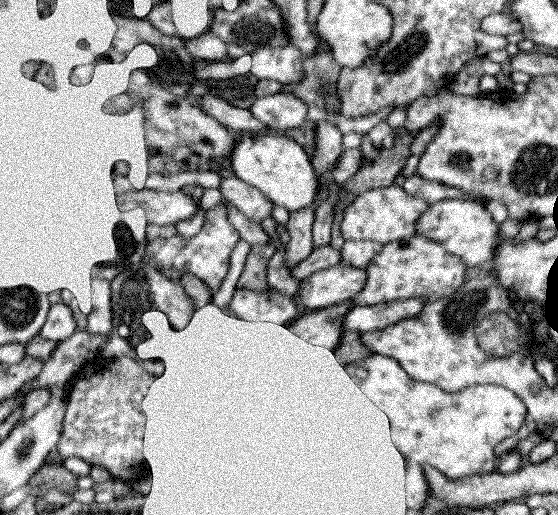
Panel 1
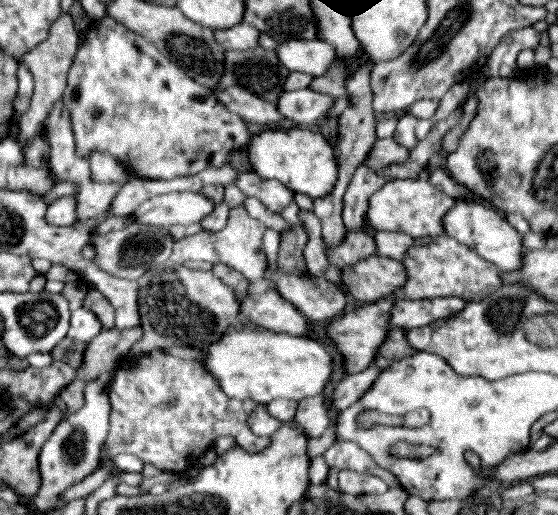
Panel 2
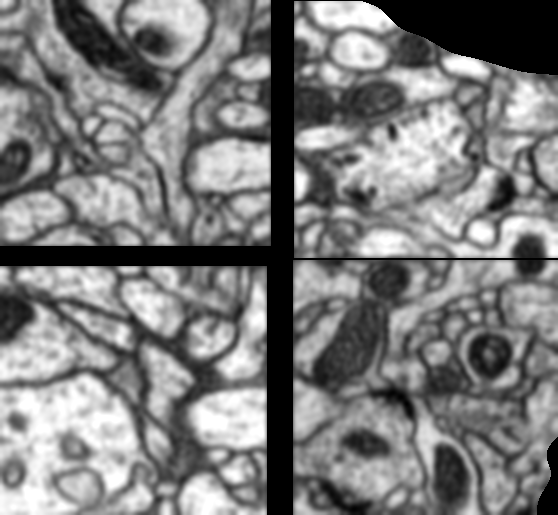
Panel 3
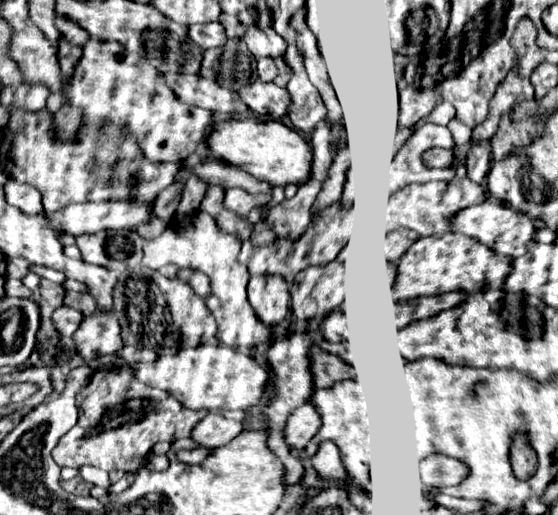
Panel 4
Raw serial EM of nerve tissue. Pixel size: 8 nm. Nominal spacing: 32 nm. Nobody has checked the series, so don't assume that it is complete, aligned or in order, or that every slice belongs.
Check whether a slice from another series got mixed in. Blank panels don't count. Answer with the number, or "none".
none

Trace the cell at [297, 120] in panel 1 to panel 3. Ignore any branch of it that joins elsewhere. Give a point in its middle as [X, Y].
[241, 116]

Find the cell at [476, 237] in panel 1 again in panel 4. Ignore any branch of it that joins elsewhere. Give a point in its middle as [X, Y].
[505, 230]

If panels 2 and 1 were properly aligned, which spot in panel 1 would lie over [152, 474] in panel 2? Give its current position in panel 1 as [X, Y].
[99, 481]

